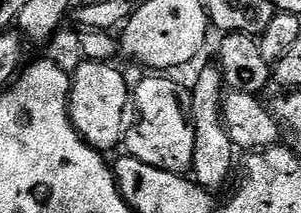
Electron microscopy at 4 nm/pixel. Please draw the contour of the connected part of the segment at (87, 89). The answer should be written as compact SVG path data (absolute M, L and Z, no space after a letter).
M86 59L80 62L71 73L71 122L83 140L95 149L108 151L124 140L133 97L122 71L114 69L114 64Z

